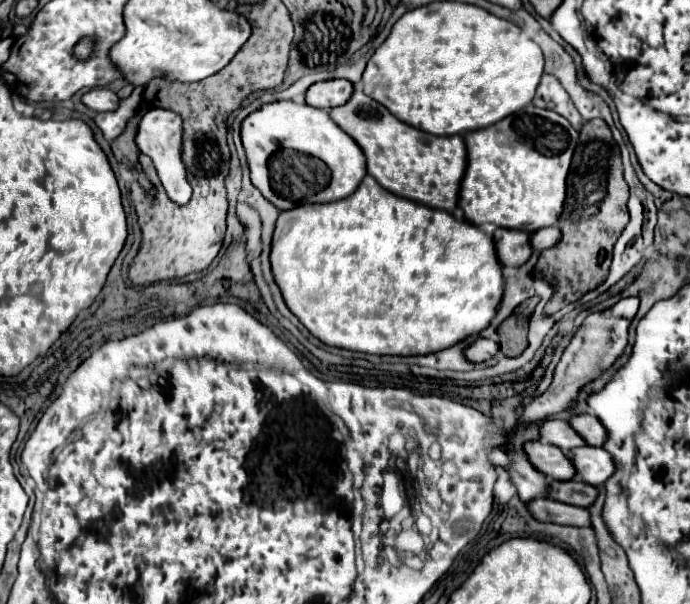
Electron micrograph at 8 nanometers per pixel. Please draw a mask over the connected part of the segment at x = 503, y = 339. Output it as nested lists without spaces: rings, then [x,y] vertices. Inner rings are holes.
[[[526,305],[516,307],[516,311],[498,327],[500,335],[500,353],[506,357],[518,357],[526,349],[528,333],[528,311]]]

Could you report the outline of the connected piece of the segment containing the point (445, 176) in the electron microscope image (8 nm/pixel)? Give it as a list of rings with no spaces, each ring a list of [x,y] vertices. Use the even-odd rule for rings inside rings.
[[[354,89],[350,99],[344,105],[332,107],[328,113],[330,113],[330,119],[342,131],[346,131],[358,143],[358,147],[364,151],[368,175],[372,175],[386,191],[390,191],[398,197],[418,201],[422,205],[430,205],[434,209],[442,209],[442,211],[456,209],[458,189],[460,189],[460,181],[462,181],[464,167],[466,167],[466,145],[464,145],[464,139],[460,135],[436,137],[436,135],[424,133],[420,129],[414,129],[414,127],[398,121],[386,107],[382,107],[380,103],[376,103],[374,99],[364,95],[362,89]]]

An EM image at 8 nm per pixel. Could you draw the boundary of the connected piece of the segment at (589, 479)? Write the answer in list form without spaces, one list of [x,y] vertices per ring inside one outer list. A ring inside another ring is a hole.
[[[574,447],[570,451],[576,477],[588,485],[600,487],[614,473],[614,461],[602,447]]]

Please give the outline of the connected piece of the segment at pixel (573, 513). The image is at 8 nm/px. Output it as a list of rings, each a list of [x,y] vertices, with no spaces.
[[[538,497],[534,501],[528,501],[526,507],[538,521],[548,521],[548,523],[558,523],[558,525],[576,525],[576,527],[590,525],[590,513],[586,509],[566,505],[548,497],[542,497],[542,499]]]

